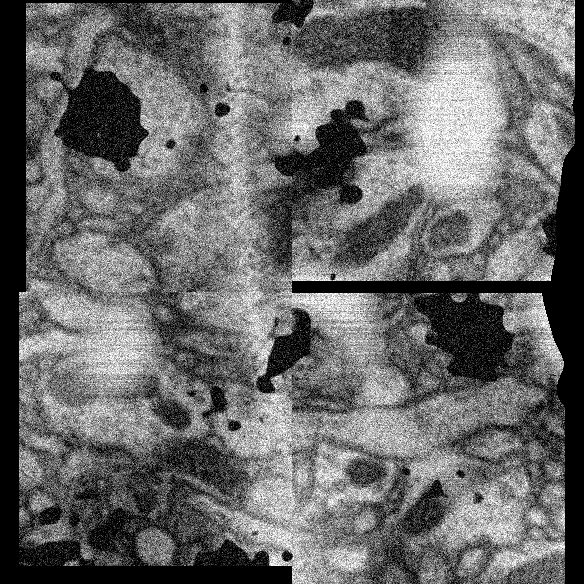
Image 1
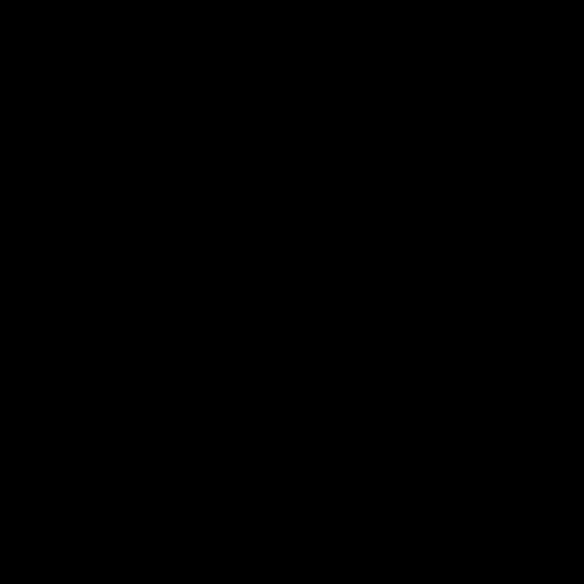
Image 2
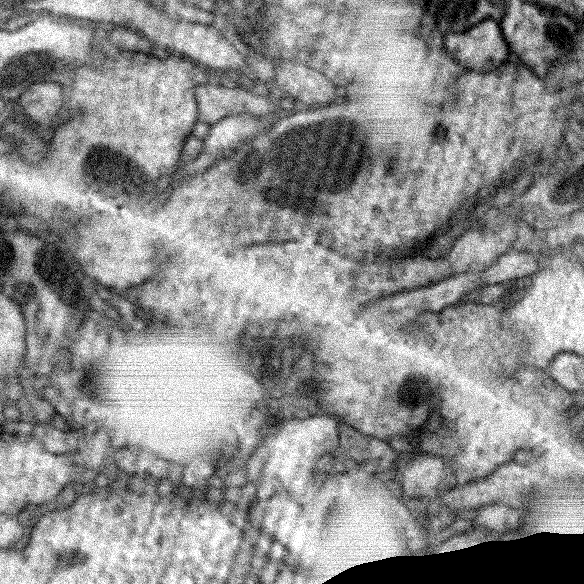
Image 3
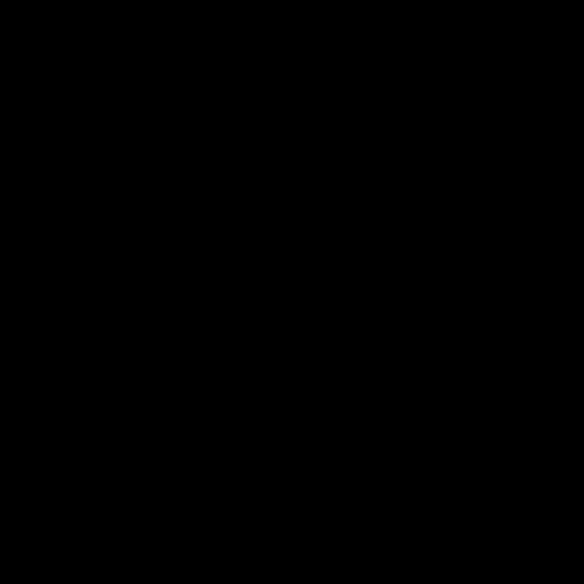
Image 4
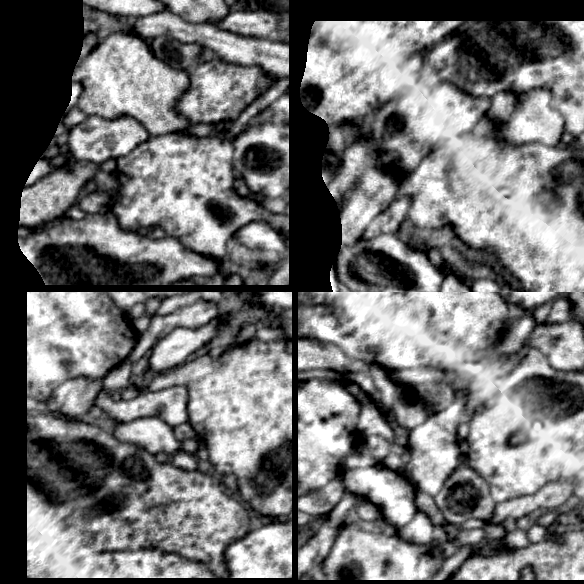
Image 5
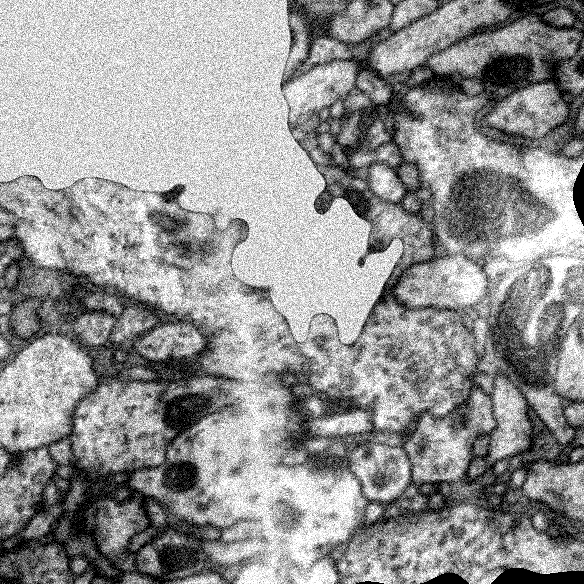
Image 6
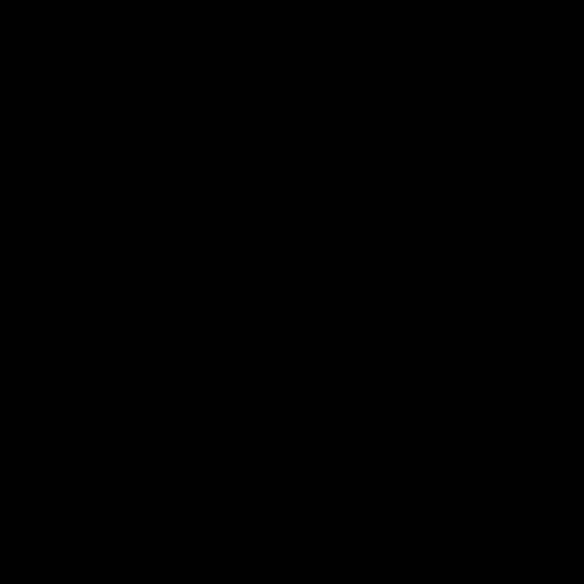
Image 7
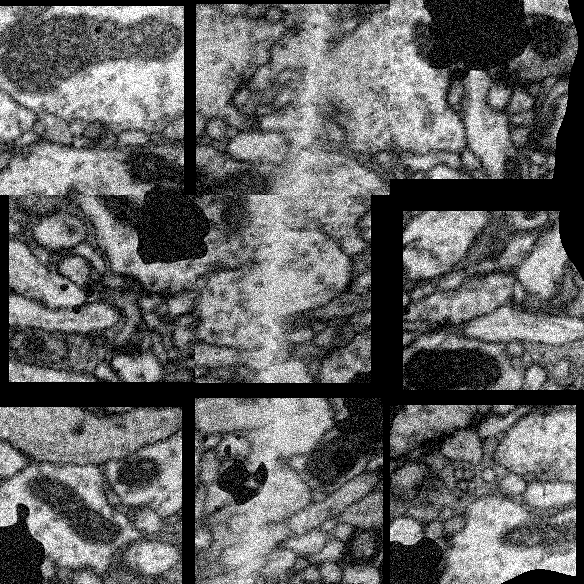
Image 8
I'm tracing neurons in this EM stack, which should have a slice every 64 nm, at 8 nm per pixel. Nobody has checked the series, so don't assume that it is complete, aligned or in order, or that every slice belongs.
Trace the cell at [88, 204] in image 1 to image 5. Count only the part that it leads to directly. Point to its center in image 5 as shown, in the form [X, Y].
[262, 412]

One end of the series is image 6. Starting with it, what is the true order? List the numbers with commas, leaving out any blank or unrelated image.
6, 3, 5, 8, 1

